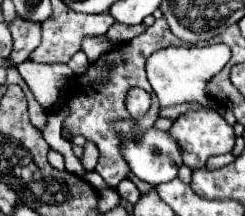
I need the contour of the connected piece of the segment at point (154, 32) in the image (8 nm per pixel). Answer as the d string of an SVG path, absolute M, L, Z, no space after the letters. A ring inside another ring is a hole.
M157 19L151 27L147 27L147 31L139 37L135 37L131 43L125 43L119 47L119 51L111 51L107 55L103 55L97 65L111 65L111 75L109 75L109 83L107 85L89 85L89 87L77 87L73 91L73 99L69 103L65 103L71 109L71 115L65 119L63 127L65 131L71 131L73 135L83 135L87 141L95 143L99 147L99 163L97 163L97 173L105 179L105 183L109 187L115 187L121 179L127 177L129 167L127 163L123 163L123 157L119 155L119 141L115 139L115 131L111 131L111 123L115 119L131 119L129 111L125 107L125 99L131 87L141 87L151 95L151 107L149 111L137 119L135 127L137 127L137 135L139 131L147 131L147 127L153 127L153 123L157 121L157 111L159 111L159 103L155 99L155 93L151 91L151 85L147 81L145 75L145 61L151 53L163 49L163 47L183 47L187 43L183 43L181 39L175 39L175 35L171 35L167 21L165 19Z

